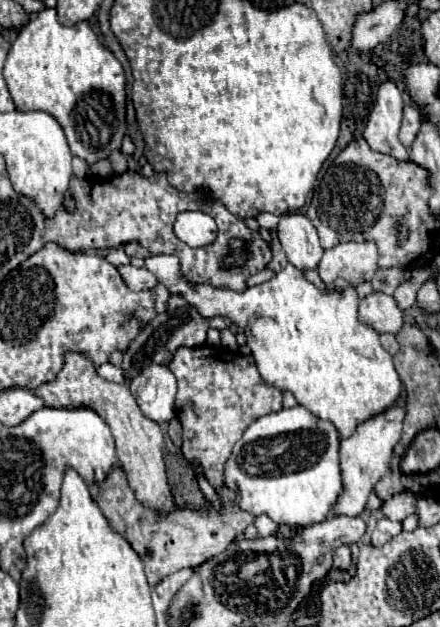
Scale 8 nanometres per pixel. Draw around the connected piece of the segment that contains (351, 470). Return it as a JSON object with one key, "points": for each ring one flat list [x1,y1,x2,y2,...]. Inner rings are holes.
{"points":[[401,395,399,403,395,403,385,413,379,413,373,419,367,419,365,423,361,423,355,429,355,435,341,441,339,465,341,465,341,479,343,479,345,489,341,491,341,497,337,497,337,501,333,503,333,509,331,509,333,515,357,517,365,509,367,497,373,491,373,487,377,485,377,481,387,473,393,447,397,445,397,441,401,437,401,425,403,425,403,417,405,417,403,405,405,405,405,395]]}

